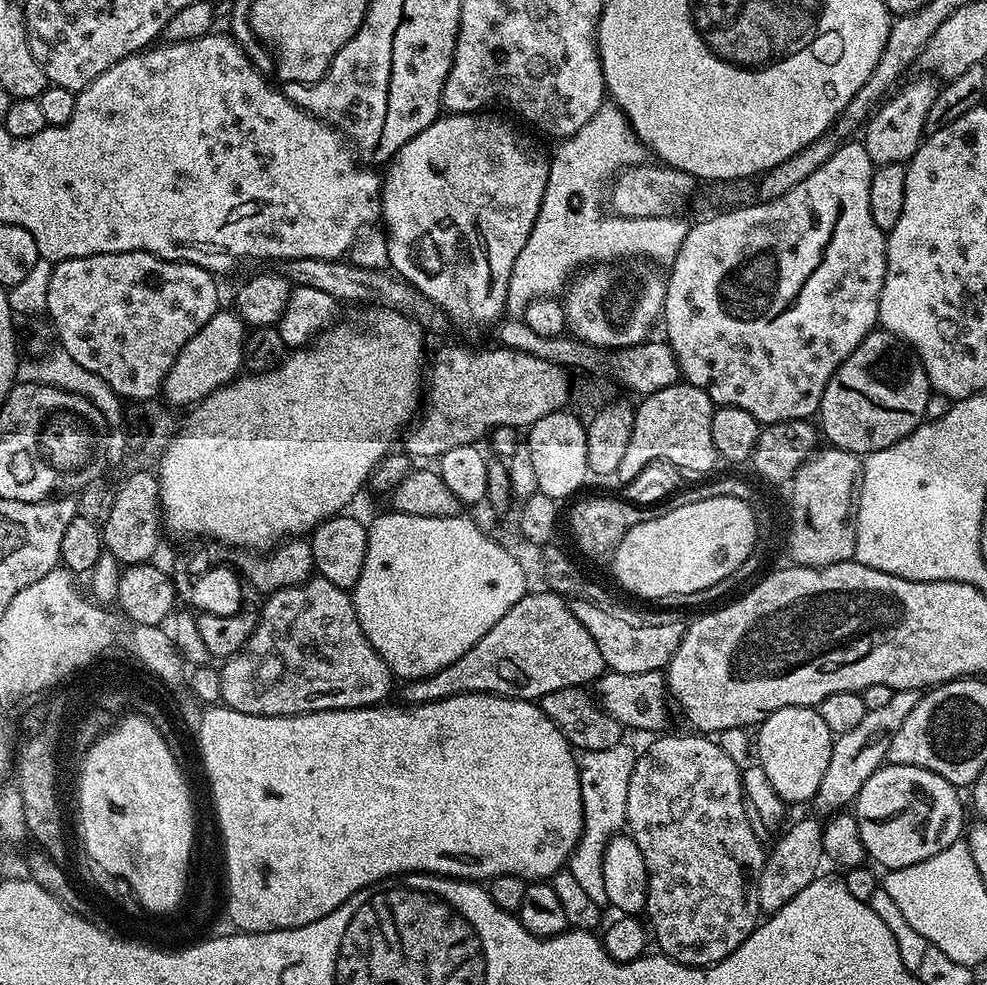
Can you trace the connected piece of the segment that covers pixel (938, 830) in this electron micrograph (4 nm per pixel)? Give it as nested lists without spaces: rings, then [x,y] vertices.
[[[885,763],[883,768],[879,768],[874,774],[870,774],[870,778],[866,782],[866,786],[862,786],[862,790],[858,794],[854,805],[854,815],[858,822],[858,830],[860,837],[864,843],[864,851],[869,857],[872,856],[881,864],[881,869],[891,870],[894,868],[905,868],[906,866],[914,866],[914,862],[926,862],[926,858],[934,858],[934,854],[938,854],[938,850],[946,850],[946,846],[950,846],[955,840],[961,839],[962,833],[966,828],[966,819],[964,820],[964,808],[966,812],[966,804],[960,801],[957,785],[946,782],[946,778],[942,778],[938,774],[934,774],[925,768],[918,766],[902,766],[901,764]]]

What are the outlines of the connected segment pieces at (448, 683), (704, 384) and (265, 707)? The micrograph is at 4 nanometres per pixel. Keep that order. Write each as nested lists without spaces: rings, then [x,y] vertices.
[[[541,590],[541,592],[529,591],[458,662],[450,662],[442,670],[438,670],[429,676],[423,676],[421,680],[409,680],[403,685],[405,705],[429,704],[438,702],[442,698],[450,698],[467,692],[488,692],[491,696],[507,696],[514,700],[539,701],[541,696],[554,694],[554,690],[563,688],[578,688],[591,685],[604,675],[604,659],[602,650],[598,650],[598,642],[590,638],[586,626],[574,618],[571,603],[565,597],[558,596],[554,592]]]
[[[841,143],[840,149],[826,163],[818,166],[818,170],[814,170],[806,182],[798,182],[798,186],[782,194],[782,198],[720,210],[717,216],[700,220],[689,227],[681,249],[670,263],[672,273],[669,271],[666,276],[668,290],[664,299],[662,328],[664,324],[663,335],[678,358],[681,377],[708,395],[713,405],[738,406],[738,410],[754,414],[754,418],[764,426],[815,417],[820,410],[822,394],[838,366],[842,366],[842,362],[846,362],[846,358],[858,350],[858,342],[862,342],[862,338],[866,338],[866,334],[877,327],[880,295],[886,278],[888,242],[884,231],[874,226],[874,218],[870,218],[870,178],[874,171],[872,159],[870,154],[866,154],[863,143],[852,143]]]
[[[319,574],[313,575],[312,579],[304,584],[283,588],[271,593],[263,601],[260,610],[260,620],[256,624],[254,634],[246,642],[244,651],[237,656],[229,656],[227,660],[219,665],[220,677],[222,678],[222,694],[220,699],[223,707],[233,708],[242,714],[254,714],[255,716],[301,716],[307,712],[329,712],[330,710],[342,710],[343,708],[371,708],[385,703],[384,700],[392,692],[394,677],[391,670],[386,666],[386,662],[370,646],[362,626],[358,622],[358,614],[352,605],[351,595],[345,589],[334,586],[334,582],[326,582]]]

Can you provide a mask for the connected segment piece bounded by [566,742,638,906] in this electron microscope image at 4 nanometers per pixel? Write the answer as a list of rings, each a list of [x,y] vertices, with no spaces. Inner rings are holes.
[[[627,742],[614,746],[606,746],[606,750],[590,750],[579,757],[580,789],[582,790],[582,814],[584,825],[580,841],[568,857],[566,872],[572,875],[580,892],[592,904],[608,904],[606,898],[606,881],[602,878],[602,858],[606,854],[606,846],[625,831],[626,794],[630,790],[630,774],[634,774],[634,762],[638,755]]]

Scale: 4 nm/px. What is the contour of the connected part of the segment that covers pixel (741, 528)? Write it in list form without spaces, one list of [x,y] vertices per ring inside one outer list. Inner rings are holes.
[[[716,497],[706,501],[681,506],[662,518],[640,522],[626,531],[610,557],[612,572],[616,580],[628,592],[641,596],[644,600],[664,600],[680,594],[694,594],[707,587],[723,585],[727,576],[743,569],[745,562],[754,553],[758,544],[756,518],[753,505],[738,497]]]

